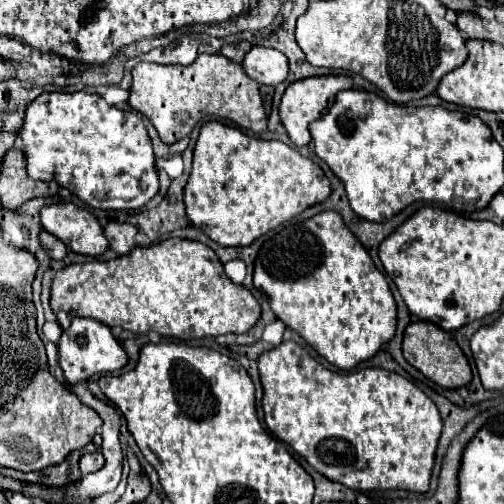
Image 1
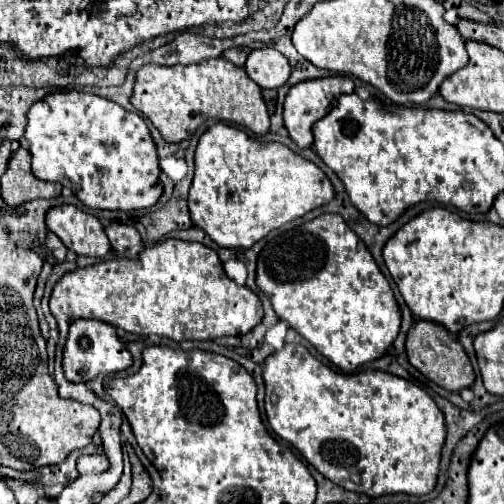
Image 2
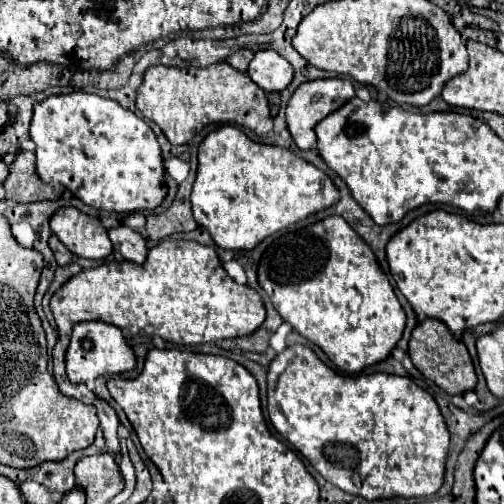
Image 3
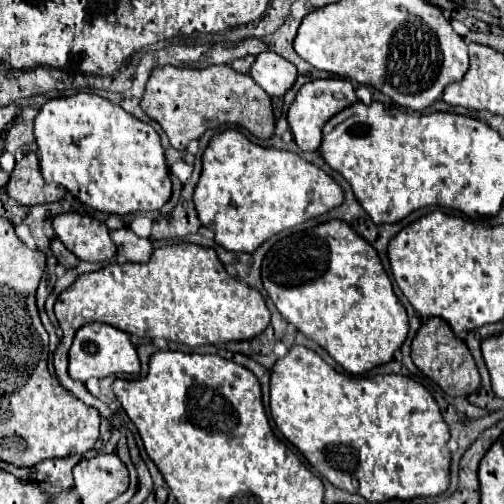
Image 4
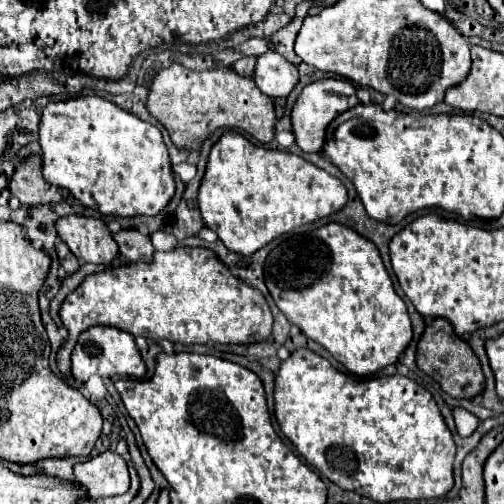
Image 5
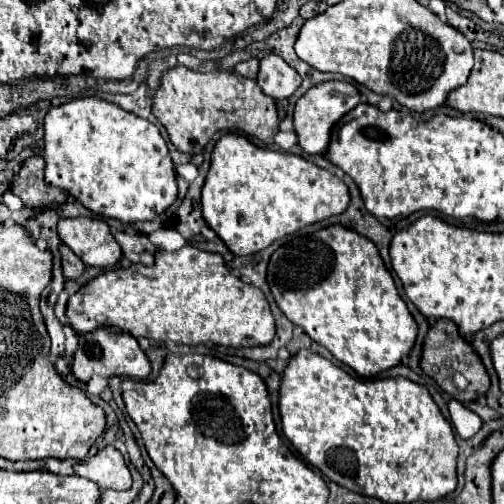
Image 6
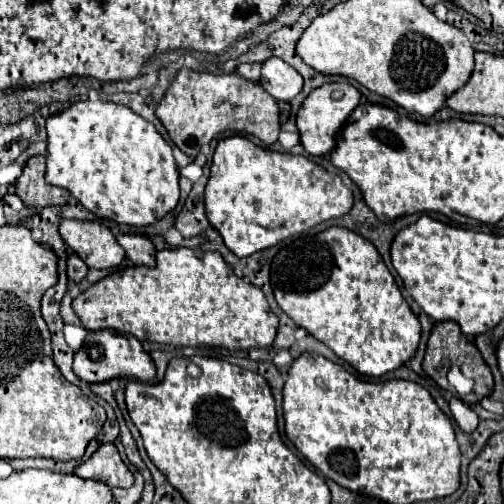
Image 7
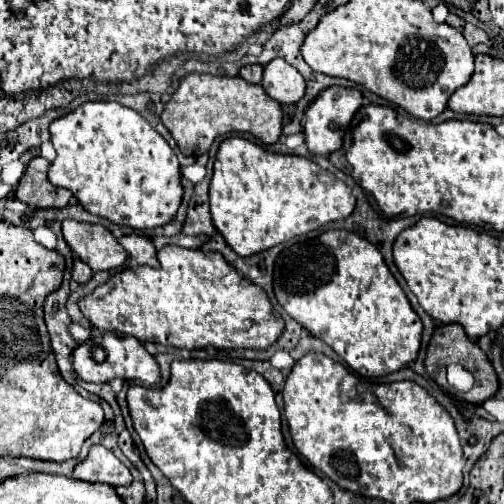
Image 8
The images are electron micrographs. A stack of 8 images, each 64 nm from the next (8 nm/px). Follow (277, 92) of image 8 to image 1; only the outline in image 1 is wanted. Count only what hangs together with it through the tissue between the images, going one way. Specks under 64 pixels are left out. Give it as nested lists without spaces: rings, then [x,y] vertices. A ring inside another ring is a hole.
[[[252,46],[242,66],[252,80],[266,86],[276,86],[288,76],[288,60],[274,48]]]

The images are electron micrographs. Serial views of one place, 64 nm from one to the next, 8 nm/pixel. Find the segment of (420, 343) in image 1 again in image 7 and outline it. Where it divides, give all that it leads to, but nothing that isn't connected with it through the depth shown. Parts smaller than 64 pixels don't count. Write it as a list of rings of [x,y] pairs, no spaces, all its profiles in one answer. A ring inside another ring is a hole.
[[[438,322],[438,324],[432,328],[432,334],[430,334],[430,338],[428,338],[428,346],[426,346],[426,356],[424,356],[422,368],[424,368],[424,372],[426,372],[440,388],[450,390],[450,384],[446,382],[446,372],[448,372],[448,368],[450,368],[452,364],[460,366],[462,372],[464,372],[464,376],[468,376],[468,378],[474,380],[474,390],[472,390],[470,394],[466,394],[466,396],[456,394],[462,402],[466,402],[466,404],[478,404],[482,398],[486,398],[486,396],[492,394],[494,376],[492,376],[488,364],[484,362],[482,354],[478,352],[478,348],[462,334],[462,330],[460,330],[460,326],[458,326],[456,322]]]

